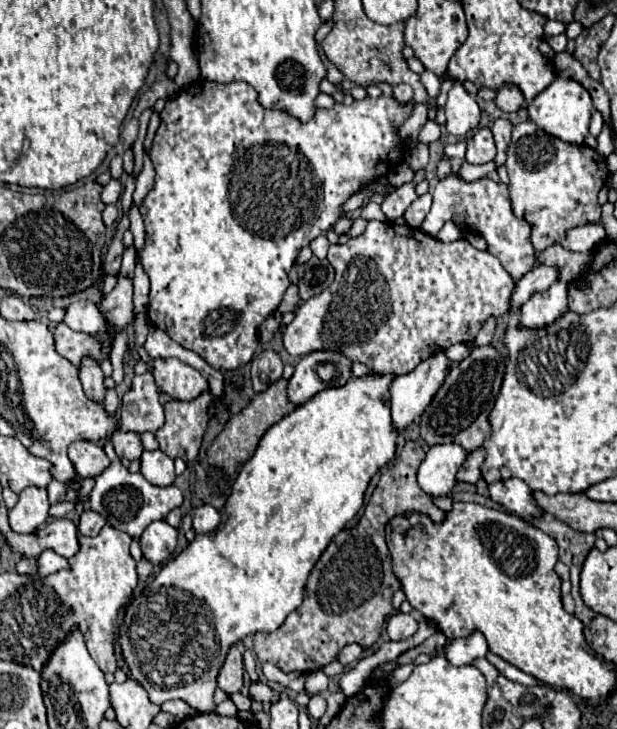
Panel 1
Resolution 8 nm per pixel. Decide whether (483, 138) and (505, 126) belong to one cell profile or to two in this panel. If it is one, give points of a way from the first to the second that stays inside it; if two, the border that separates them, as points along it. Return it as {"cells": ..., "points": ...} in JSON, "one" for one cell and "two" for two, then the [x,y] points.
{"cells":"two","points":[[489,125],[491,131],[493,132],[494,142],[496,145],[496,157],[494,161]]}

